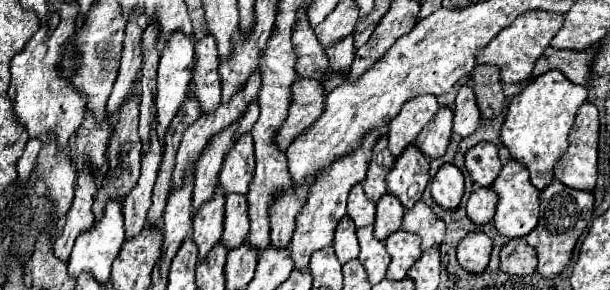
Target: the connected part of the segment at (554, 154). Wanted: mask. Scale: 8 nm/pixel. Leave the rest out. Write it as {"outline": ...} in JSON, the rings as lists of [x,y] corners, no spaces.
{"outline":[[[554,69],[530,81],[526,89],[510,101],[508,115],[500,129],[500,143],[508,149],[510,159],[526,163],[530,181],[536,189],[542,191],[552,181],[552,167],[568,149],[568,133],[574,123],[574,115],[586,97],[586,87],[572,85],[560,71]]]}

